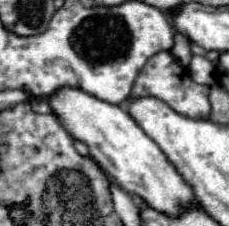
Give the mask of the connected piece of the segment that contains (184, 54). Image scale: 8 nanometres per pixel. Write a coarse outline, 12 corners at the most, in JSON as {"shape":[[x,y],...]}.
{"shape":[[182,33],[174,35],[170,53],[180,65],[190,63],[190,43]]}

